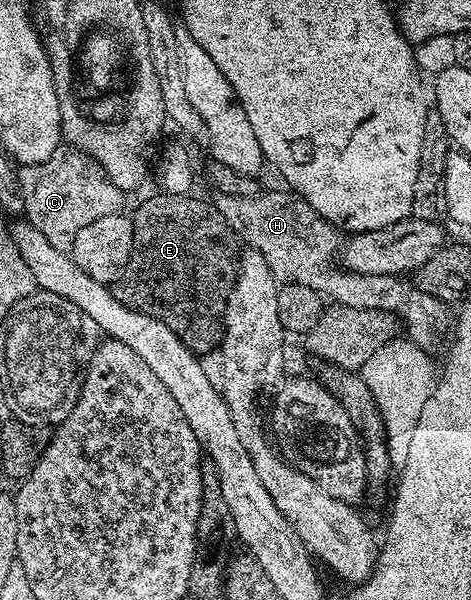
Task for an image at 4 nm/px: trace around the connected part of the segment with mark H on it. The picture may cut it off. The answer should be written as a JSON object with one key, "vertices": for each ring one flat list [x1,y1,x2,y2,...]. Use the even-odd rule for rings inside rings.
{"vertices":[[291,190,283,191,261,191,254,196,217,195,214,200,217,210,222,214,222,218,226,218,226,222,230,222,237,237,249,249,260,252,262,258,266,258,266,266,270,266,277,285,301,284,302,286,310,286,310,290,314,290,329,301,338,304,354,306,358,310,391,312,393,316,398,318,403,331,404,328,408,331,405,333,407,339,411,340,412,343,425,350,433,350,432,348,438,347,440,339,447,332,449,335,454,324,453,313,448,313,451,312,449,305,422,290,418,290,416,283,404,276,363,276,357,272,348,271,347,268,338,263,338,257,342,252,342,236,338,229,330,222,326,222,326,218,318,215,314,206,307,204,301,196,296,195]]}

